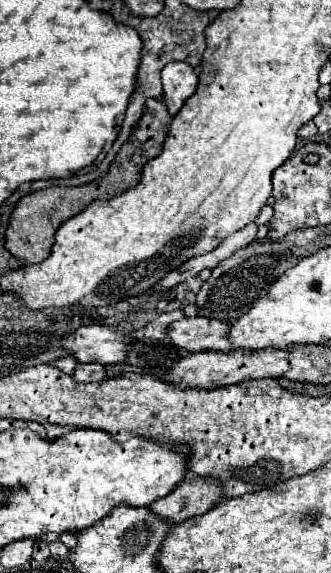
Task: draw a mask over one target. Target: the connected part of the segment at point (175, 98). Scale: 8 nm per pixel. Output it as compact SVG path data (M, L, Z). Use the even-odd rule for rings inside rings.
M169 62L161 70L163 82L163 102L169 108L169 114L175 116L185 100L197 90L199 76L195 74L193 66L187 62Z

